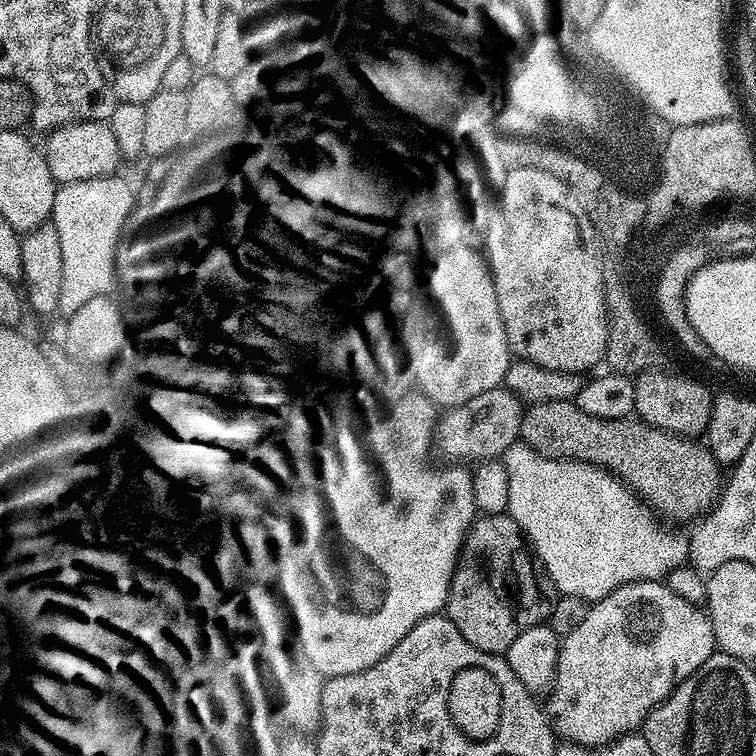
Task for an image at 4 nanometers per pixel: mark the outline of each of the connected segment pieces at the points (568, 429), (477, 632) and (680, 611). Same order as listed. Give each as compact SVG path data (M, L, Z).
M571 400L528 404L524 409L520 440L546 458L581 460L606 469L624 481L657 513L669 516L672 520L695 521L703 517L715 505L722 491L721 465L716 463L703 443L692 438L676 436L673 432L664 432L639 418L594 418L594 414L586 414L586 410L582 410Z
M484 514L473 520L460 548L446 615L470 646L504 654L524 630L548 621L557 595L554 582L538 563L518 522L507 514Z
M658 580L623 584L606 594L606 598L595 601L582 623L560 640L555 679L547 693L546 715L557 737L567 743L585 748L607 746L621 736L635 733L644 719L715 651L716 639L707 611L686 602L686 598L678 598L667 583Z

